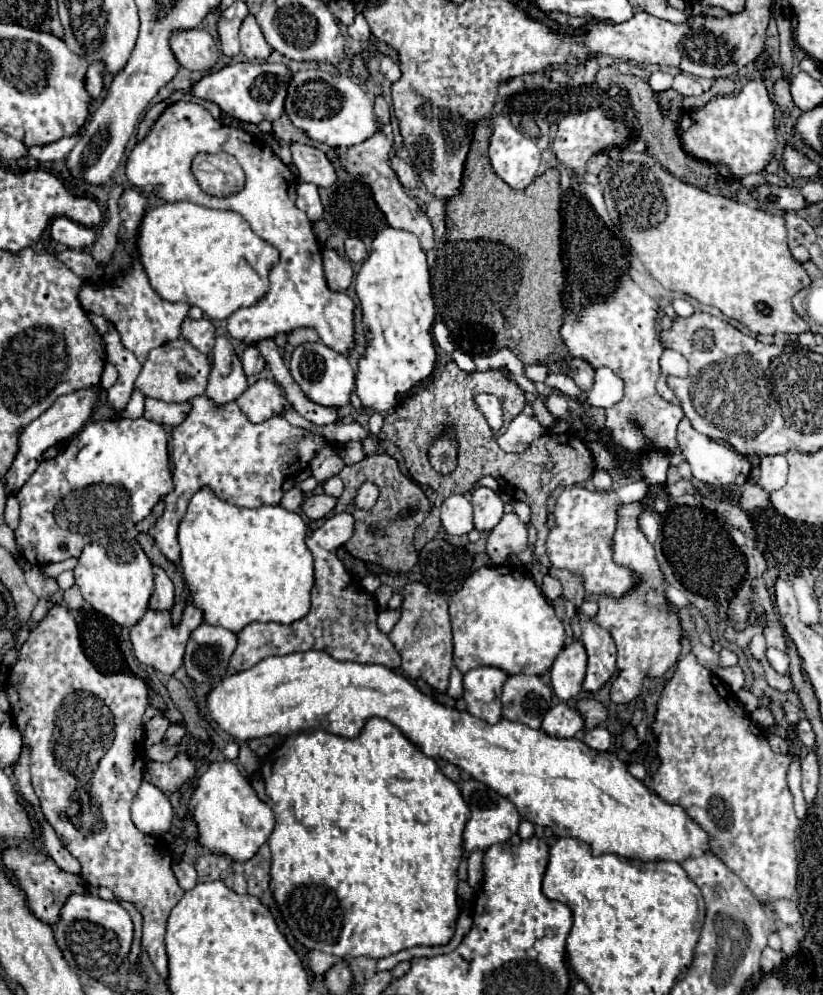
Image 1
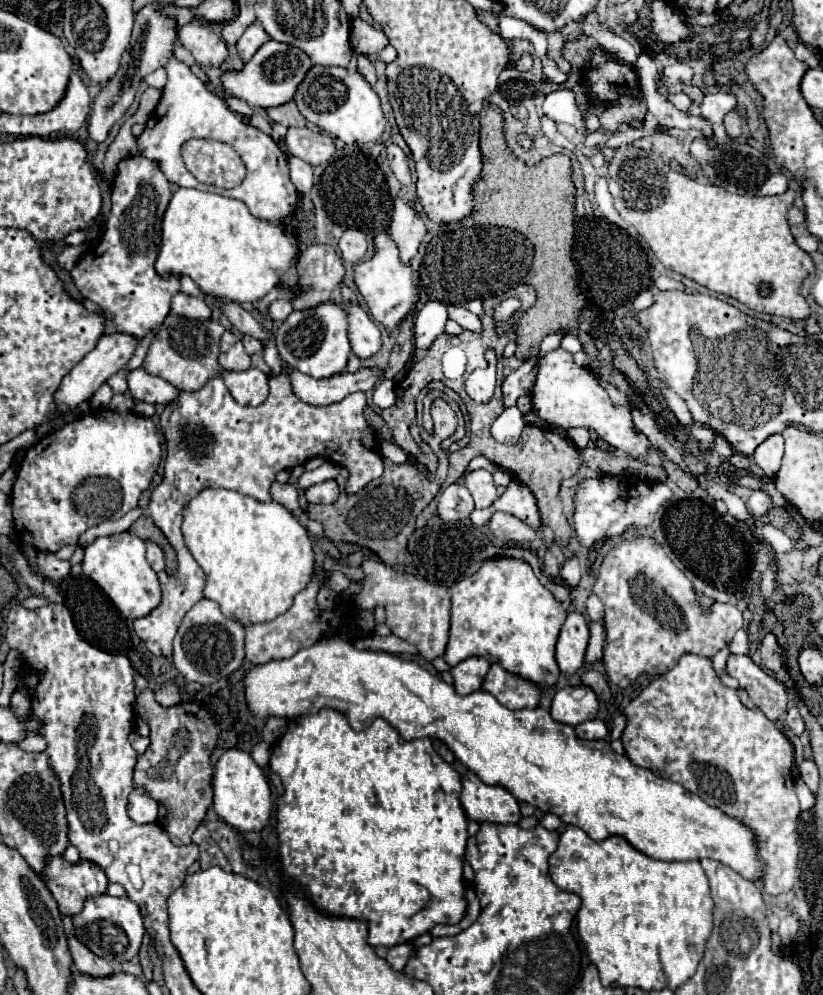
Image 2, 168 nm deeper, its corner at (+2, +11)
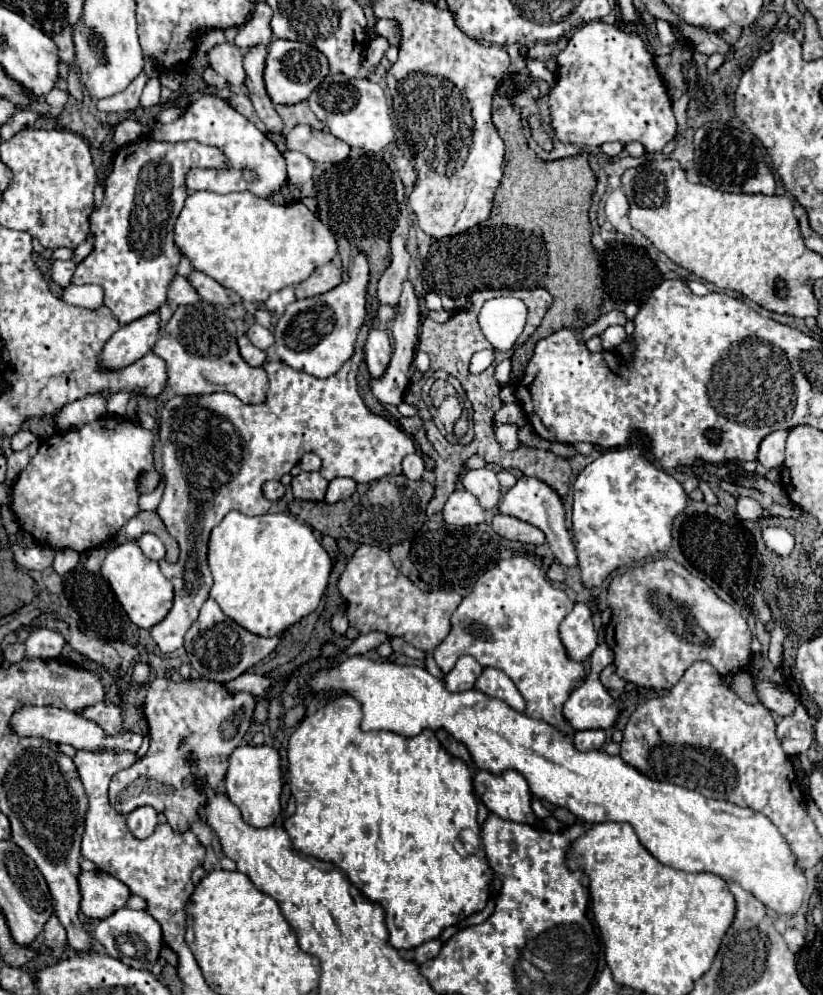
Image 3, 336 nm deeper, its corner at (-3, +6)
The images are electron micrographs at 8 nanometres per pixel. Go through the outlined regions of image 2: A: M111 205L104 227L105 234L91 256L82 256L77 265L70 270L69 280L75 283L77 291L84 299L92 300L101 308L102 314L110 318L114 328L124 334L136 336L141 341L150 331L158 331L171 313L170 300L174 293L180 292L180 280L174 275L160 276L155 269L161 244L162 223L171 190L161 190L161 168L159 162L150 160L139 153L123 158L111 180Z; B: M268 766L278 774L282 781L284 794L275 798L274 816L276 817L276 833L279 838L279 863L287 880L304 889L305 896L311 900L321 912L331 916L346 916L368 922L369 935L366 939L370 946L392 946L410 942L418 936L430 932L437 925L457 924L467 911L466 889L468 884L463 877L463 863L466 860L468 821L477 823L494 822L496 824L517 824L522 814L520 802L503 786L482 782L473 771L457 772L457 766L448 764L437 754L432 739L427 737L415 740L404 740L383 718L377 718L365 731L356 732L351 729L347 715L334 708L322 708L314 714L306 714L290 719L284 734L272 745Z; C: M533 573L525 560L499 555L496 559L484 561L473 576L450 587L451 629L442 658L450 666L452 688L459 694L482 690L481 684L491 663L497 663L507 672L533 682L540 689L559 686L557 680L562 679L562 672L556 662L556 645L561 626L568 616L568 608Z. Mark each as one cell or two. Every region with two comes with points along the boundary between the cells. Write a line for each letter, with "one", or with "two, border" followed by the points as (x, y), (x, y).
A: one
B: two, border (462, 772), (459, 800), (468, 820)
C: two, border (490, 663), (480, 655), (471, 655), (450, 667)

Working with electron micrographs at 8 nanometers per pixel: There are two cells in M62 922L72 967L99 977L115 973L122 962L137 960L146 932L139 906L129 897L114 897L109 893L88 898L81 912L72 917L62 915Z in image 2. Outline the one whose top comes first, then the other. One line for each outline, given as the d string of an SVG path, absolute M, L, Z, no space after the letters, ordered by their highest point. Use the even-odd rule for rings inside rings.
M105 893L88 898L81 912L72 916L72 923L75 937L110 964L119 967L122 962L138 959L146 929L139 906L129 897L114 897Z
M62 915L64 932L67 936L69 952L72 956L72 967L82 973L90 973L93 976L105 976L106 974L115 973L116 966L110 964L105 958L97 956L79 938L74 935L72 917Z

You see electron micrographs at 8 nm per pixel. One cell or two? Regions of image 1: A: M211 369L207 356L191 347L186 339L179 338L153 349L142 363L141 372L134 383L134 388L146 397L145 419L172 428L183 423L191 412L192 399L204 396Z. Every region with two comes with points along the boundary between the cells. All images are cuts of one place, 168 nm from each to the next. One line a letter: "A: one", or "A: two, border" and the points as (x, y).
A: two, border (146, 398), (157, 398), (175, 403), (190, 402)

